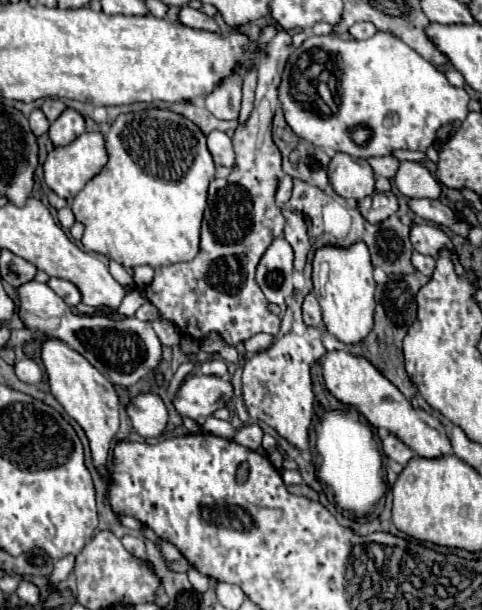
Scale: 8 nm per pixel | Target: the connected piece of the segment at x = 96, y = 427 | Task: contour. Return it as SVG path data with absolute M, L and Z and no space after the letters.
M46 340L42 346L42 362L48 372L50 380L50 392L52 396L62 404L62 408L82 426L82 430L88 436L90 450L92 450L92 462L96 466L96 472L106 478L110 484L110 472L106 468L108 462L108 452L110 452L110 442L114 434L118 432L118 410L120 402L114 392L112 382L108 382L82 354L72 350L68 344L60 340Z

